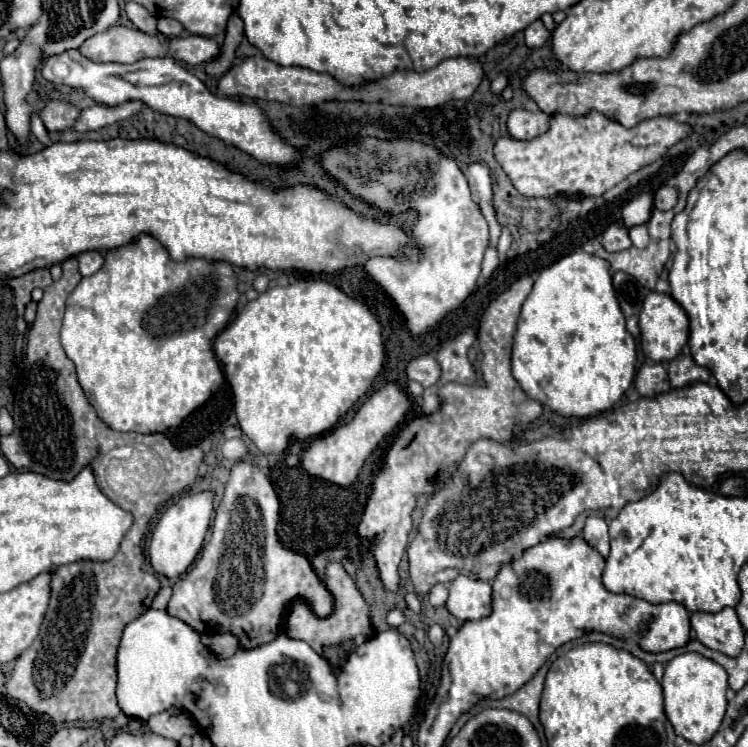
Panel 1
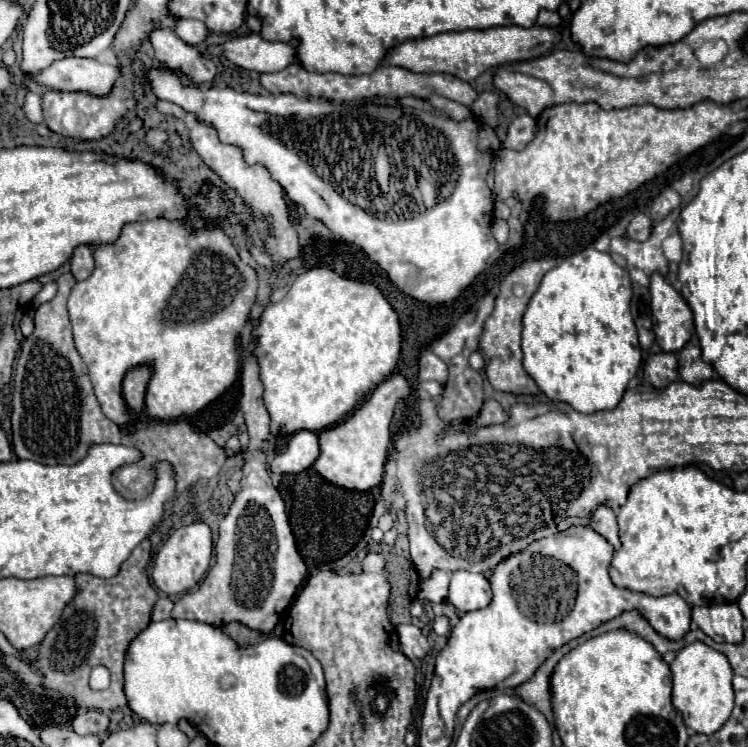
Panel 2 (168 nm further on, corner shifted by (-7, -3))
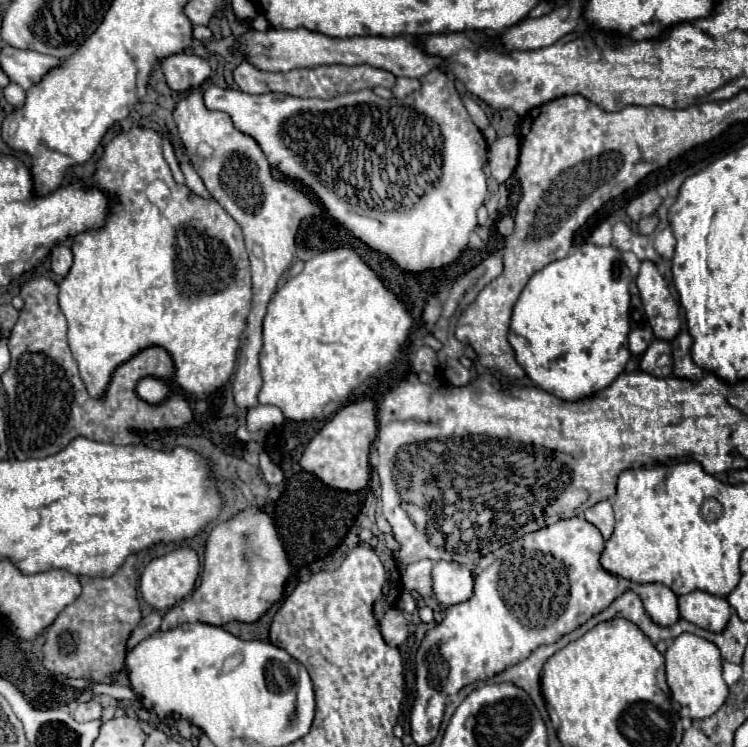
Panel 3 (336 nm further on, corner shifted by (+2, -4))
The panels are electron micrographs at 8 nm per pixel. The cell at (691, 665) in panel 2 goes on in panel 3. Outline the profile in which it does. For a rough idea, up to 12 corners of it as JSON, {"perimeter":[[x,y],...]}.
{"perimeter":[[672,641],[666,681],[680,715],[712,717],[728,697],[718,647]]}

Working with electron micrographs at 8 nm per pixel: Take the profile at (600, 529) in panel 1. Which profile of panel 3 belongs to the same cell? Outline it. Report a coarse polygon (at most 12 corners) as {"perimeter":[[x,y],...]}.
{"perimeter":[[610,501],[586,509],[586,521],[598,527],[604,541],[614,529]]}

